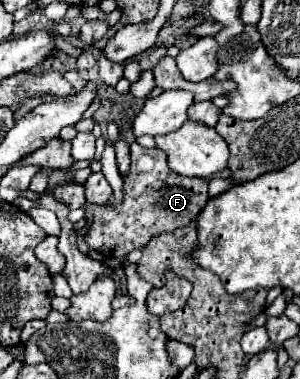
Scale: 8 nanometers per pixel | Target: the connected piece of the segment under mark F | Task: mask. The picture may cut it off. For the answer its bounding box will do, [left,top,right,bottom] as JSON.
[84,142,208,258]

